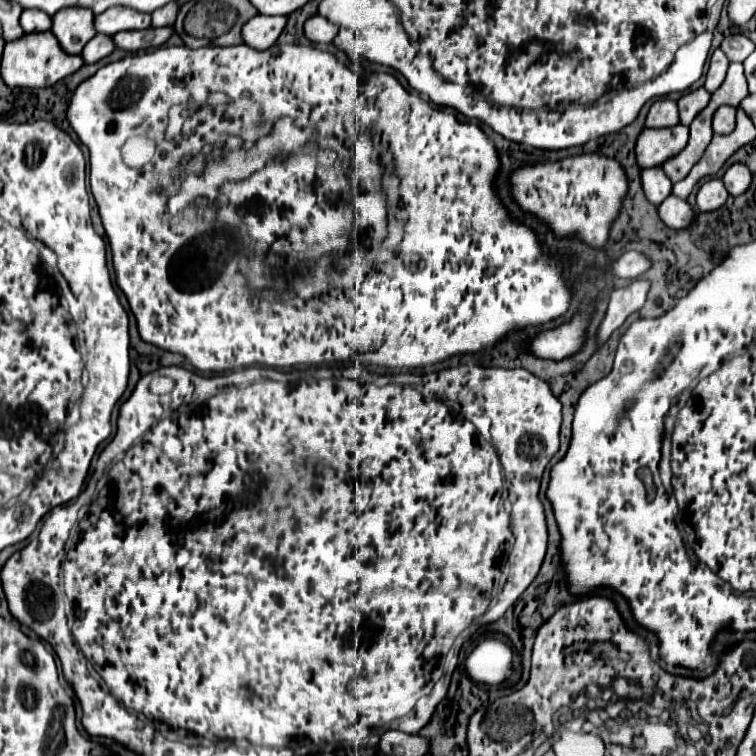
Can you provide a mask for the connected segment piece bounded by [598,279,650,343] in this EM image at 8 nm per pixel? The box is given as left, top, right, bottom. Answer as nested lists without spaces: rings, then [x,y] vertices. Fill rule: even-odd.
[[[638,279],[628,287],[620,287],[612,293],[606,317],[598,329],[598,341],[604,343],[610,339],[610,335],[626,321],[628,315],[640,311],[646,303],[646,295],[650,289],[648,279]]]

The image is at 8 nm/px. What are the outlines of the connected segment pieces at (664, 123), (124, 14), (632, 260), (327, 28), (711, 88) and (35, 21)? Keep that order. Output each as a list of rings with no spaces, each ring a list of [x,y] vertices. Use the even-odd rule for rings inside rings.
[[[670,99],[656,101],[650,107],[648,117],[646,117],[646,127],[652,127],[652,129],[674,127],[678,123],[680,123],[680,119],[678,119],[678,107],[676,107],[676,101],[670,101]]]
[[[114,7],[106,9],[106,13],[96,15],[96,31],[114,35],[118,31],[132,31],[132,29],[148,29],[152,23],[150,13],[142,13],[130,7]]]
[[[626,251],[614,265],[612,271],[616,277],[630,277],[636,279],[652,267],[652,261],[640,251]]]
[[[314,15],[306,21],[304,25],[304,35],[312,41],[312,43],[318,43],[318,45],[328,45],[332,43],[332,39],[336,37],[338,33],[338,27],[334,27],[326,17],[322,15]]]
[[[716,49],[710,57],[710,67],[708,67],[708,75],[706,75],[706,91],[708,93],[714,93],[722,83],[724,83],[724,77],[726,77],[726,69],[728,69],[730,61],[728,57],[724,55],[722,49]]]
[[[24,9],[20,17],[20,25],[26,33],[36,33],[36,31],[48,31],[52,27],[52,19],[42,13],[40,9]]]

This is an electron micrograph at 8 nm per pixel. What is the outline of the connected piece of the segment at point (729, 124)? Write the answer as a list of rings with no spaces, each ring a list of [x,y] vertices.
[[[724,105],[722,109],[718,109],[714,113],[712,127],[714,127],[716,135],[728,135],[728,133],[732,133],[734,127],[736,127],[736,109],[728,107],[728,105]]]

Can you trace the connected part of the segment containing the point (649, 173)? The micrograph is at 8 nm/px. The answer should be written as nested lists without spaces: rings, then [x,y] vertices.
[[[650,167],[642,171],[642,187],[646,199],[652,205],[660,205],[672,193],[672,181],[660,167]]]

